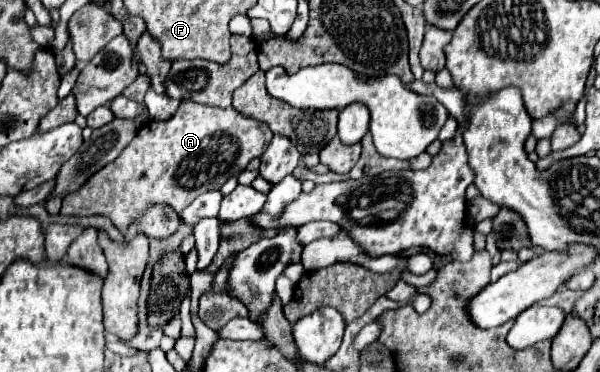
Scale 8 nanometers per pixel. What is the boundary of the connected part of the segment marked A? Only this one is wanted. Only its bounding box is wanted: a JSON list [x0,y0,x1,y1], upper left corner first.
[62,101,272,233]

